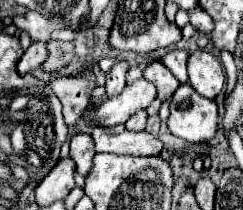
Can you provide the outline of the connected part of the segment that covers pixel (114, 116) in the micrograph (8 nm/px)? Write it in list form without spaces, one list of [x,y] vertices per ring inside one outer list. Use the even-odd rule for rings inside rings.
[[[136,80],[128,84],[118,96],[104,98],[98,106],[94,106],[88,114],[88,122],[92,126],[116,126],[124,124],[128,116],[132,116],[140,108],[148,108],[156,98],[156,88],[148,80]]]

